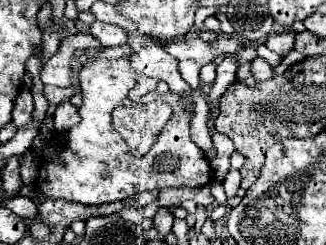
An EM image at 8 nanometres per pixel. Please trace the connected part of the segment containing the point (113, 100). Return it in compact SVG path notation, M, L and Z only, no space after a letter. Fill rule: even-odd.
M99 58L94 63L86 64L79 72L79 86L83 94L83 106L79 108L81 122L73 126L71 132L65 136L55 138L57 146L57 160L41 162L39 176L37 176L37 198L39 206L53 198L63 198L69 202L79 204L109 204L117 200L125 200L143 190L155 188L199 188L205 186L212 179L212 170L203 150L193 144L189 138L189 118L193 110L185 110L181 104L179 94L167 94L169 104L173 108L173 116L165 132L159 132L153 148L145 156L129 156L127 144L121 134L111 126L111 112L117 106L125 106L131 102L129 92L137 82L137 72L131 66L129 58Z

